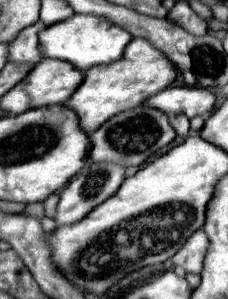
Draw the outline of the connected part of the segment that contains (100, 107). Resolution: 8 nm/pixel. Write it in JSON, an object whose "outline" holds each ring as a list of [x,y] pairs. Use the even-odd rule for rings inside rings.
{"outline":[[[134,38],[120,60],[90,68],[82,86],[72,94],[66,106],[80,116],[80,126],[90,134],[112,116],[126,112],[128,108],[136,108],[156,92],[168,88],[176,76],[178,68],[172,64],[172,60],[168,60],[168,56],[164,56],[164,52],[160,52],[154,44],[148,44],[144,38]]]}

